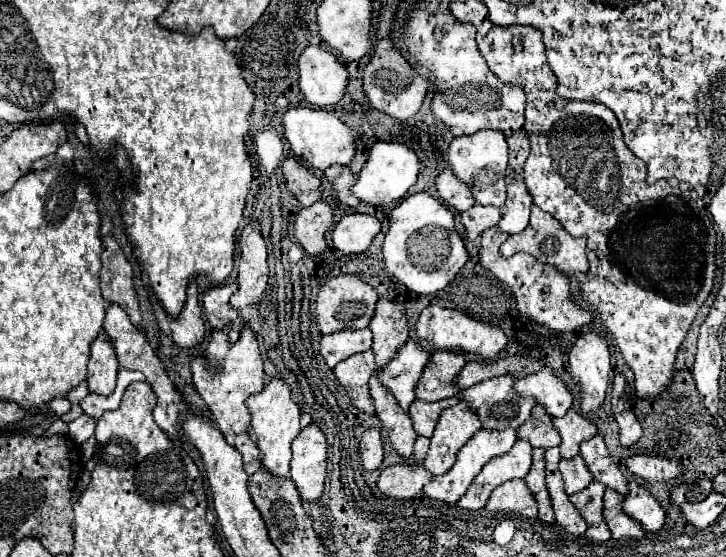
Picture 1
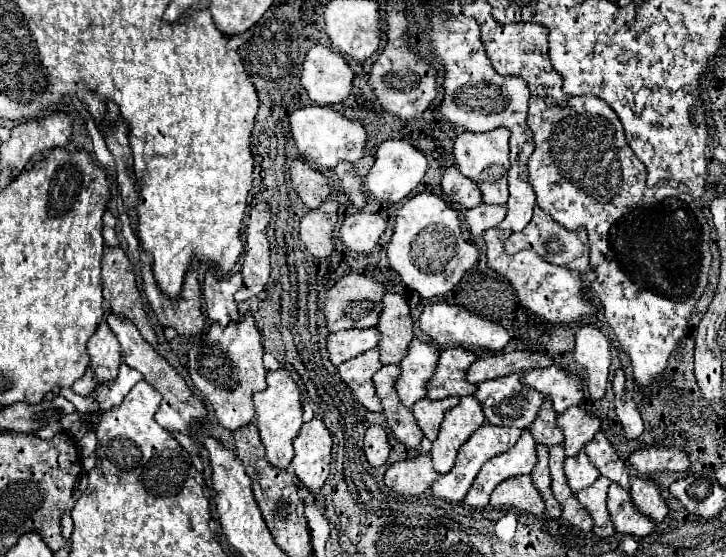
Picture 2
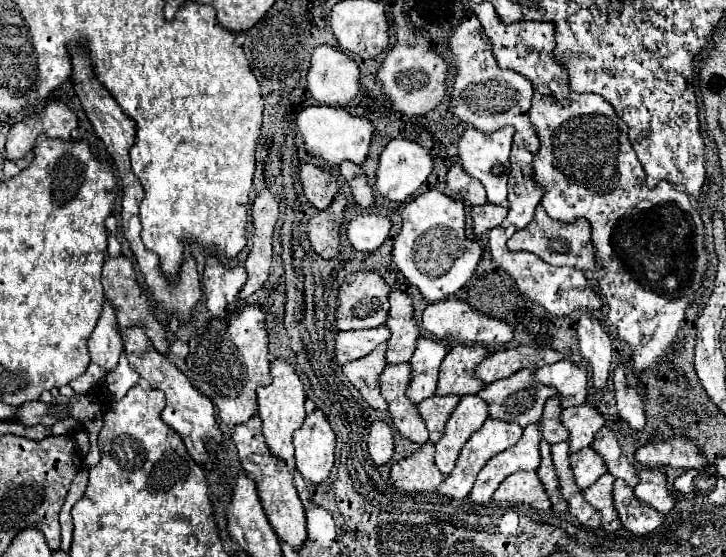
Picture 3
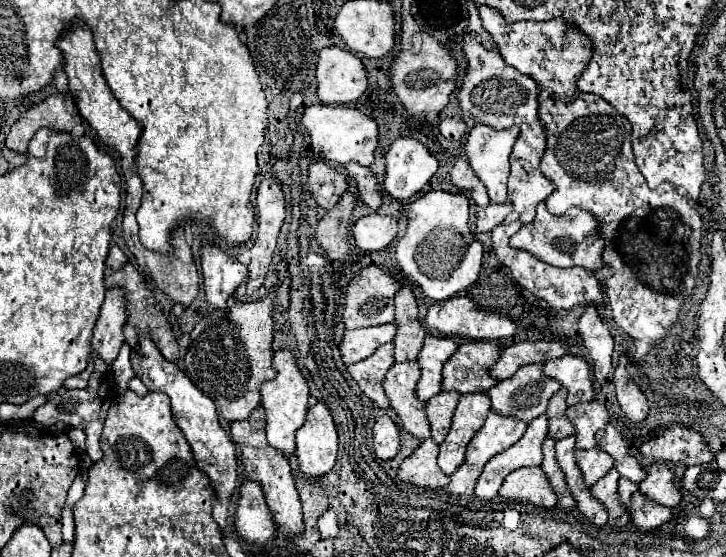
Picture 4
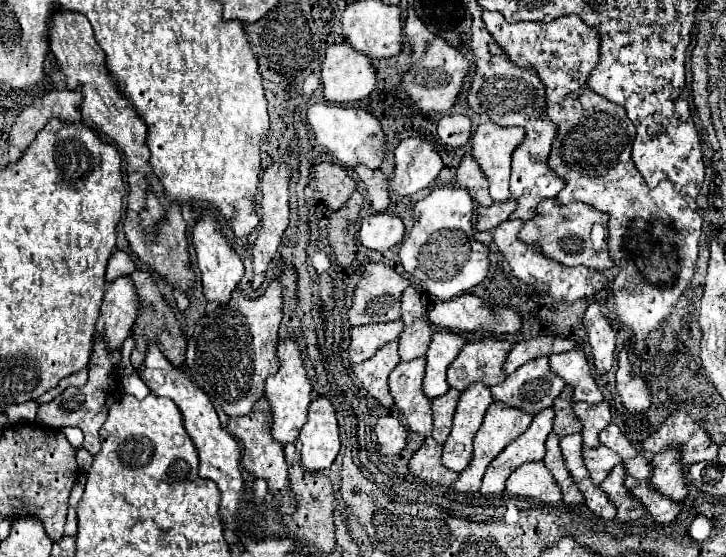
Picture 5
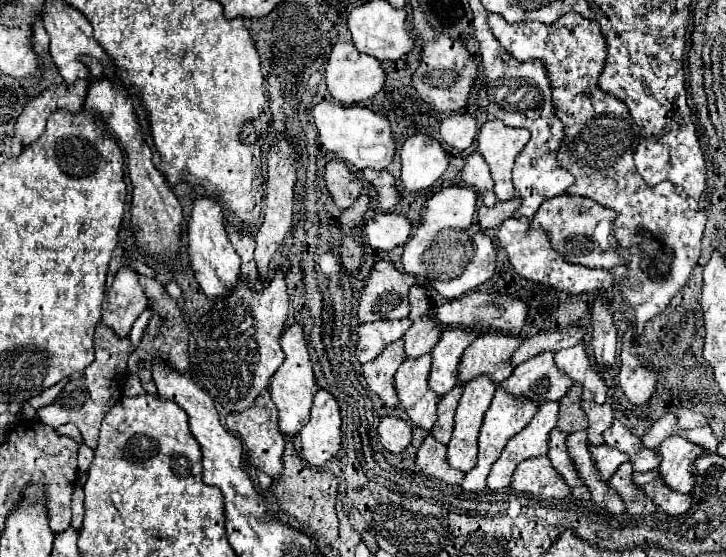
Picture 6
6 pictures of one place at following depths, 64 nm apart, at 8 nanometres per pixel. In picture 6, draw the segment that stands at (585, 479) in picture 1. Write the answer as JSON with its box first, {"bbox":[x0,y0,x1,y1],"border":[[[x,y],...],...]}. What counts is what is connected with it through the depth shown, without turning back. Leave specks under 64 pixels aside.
{"bbox":[588,444,628,482],"border":[[[602,444],[602,446],[588,446],[588,450],[590,450],[592,462],[596,464],[596,470],[600,472],[600,478],[602,478],[604,482],[614,474],[614,470],[616,470],[622,462],[628,462],[626,454],[622,454],[620,450],[614,450],[614,448],[606,446],[606,444]]]}

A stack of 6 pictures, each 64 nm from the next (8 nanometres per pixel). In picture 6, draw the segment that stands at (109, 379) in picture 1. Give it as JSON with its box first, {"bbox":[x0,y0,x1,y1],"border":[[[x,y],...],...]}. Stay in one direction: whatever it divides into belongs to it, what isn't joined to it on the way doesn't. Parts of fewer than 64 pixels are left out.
{"bbox":[102,266,146,338],"border":[[[122,266],[114,276],[114,284],[106,292],[106,306],[102,312],[102,324],[112,328],[116,336],[126,338],[134,320],[146,310],[146,296],[138,284],[138,274]]]}

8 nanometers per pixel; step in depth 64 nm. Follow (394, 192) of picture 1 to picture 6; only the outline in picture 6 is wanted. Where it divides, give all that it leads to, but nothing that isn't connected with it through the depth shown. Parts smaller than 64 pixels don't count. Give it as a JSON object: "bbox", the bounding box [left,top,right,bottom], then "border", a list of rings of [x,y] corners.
{"bbox":[400,134,448,192],"border":[[[424,134],[410,136],[400,148],[402,174],[400,186],[408,192],[420,192],[430,188],[448,168],[446,154],[438,140]]]}

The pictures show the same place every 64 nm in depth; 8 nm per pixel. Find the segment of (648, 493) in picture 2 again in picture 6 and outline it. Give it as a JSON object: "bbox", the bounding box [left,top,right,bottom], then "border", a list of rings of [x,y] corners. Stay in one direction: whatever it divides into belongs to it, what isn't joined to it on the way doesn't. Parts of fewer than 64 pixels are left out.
{"bbox":[658,438,702,494],"border":[[[666,438],[662,446],[658,448],[660,452],[660,466],[658,472],[664,480],[664,484],[682,494],[690,494],[694,488],[694,468],[692,462],[702,454],[702,450],[684,438]]]}

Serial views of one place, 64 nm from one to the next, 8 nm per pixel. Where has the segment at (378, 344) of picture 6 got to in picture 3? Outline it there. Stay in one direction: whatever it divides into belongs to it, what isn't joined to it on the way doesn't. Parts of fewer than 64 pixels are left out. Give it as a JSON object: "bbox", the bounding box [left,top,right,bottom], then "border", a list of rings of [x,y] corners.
{"bbox":[334,326,388,364],"border":[[[384,326],[370,328],[370,330],[338,332],[334,354],[340,364],[346,364],[350,360],[370,354],[378,344],[386,342],[386,338],[388,338],[388,330]]]}

